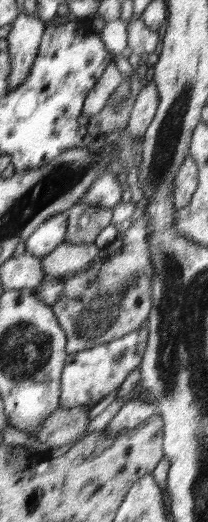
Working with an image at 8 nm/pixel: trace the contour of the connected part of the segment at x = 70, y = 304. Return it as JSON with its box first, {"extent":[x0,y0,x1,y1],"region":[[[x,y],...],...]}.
{"extent":[51,215,154,354],"region":[[[143,215],[124,233],[119,233],[109,246],[103,248],[86,271],[64,280],[62,295],[51,308],[59,326],[66,334],[67,344],[65,348],[69,354],[120,339],[147,321],[147,315],[151,310],[151,281],[154,270],[149,258],[146,233],[147,225],[145,215]]]}

